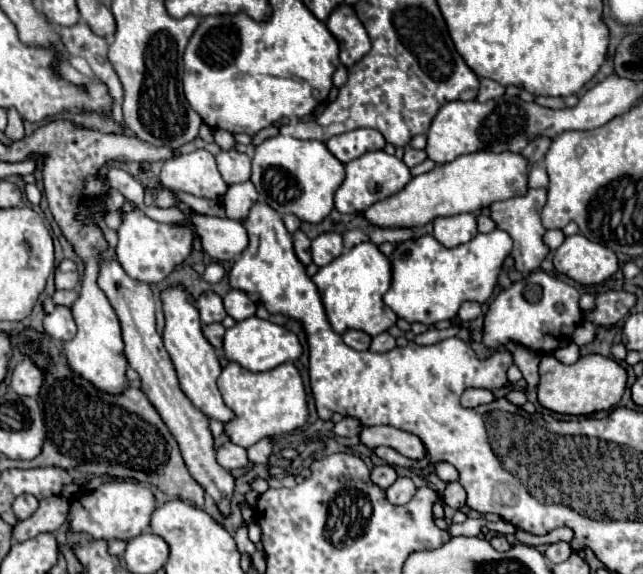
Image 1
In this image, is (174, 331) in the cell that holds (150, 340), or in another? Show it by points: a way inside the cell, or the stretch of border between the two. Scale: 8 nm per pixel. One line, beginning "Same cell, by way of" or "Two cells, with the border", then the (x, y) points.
Two cells, with the border (162, 335), (165, 348), (175, 367), (179, 384), (183, 392), (198, 408)

